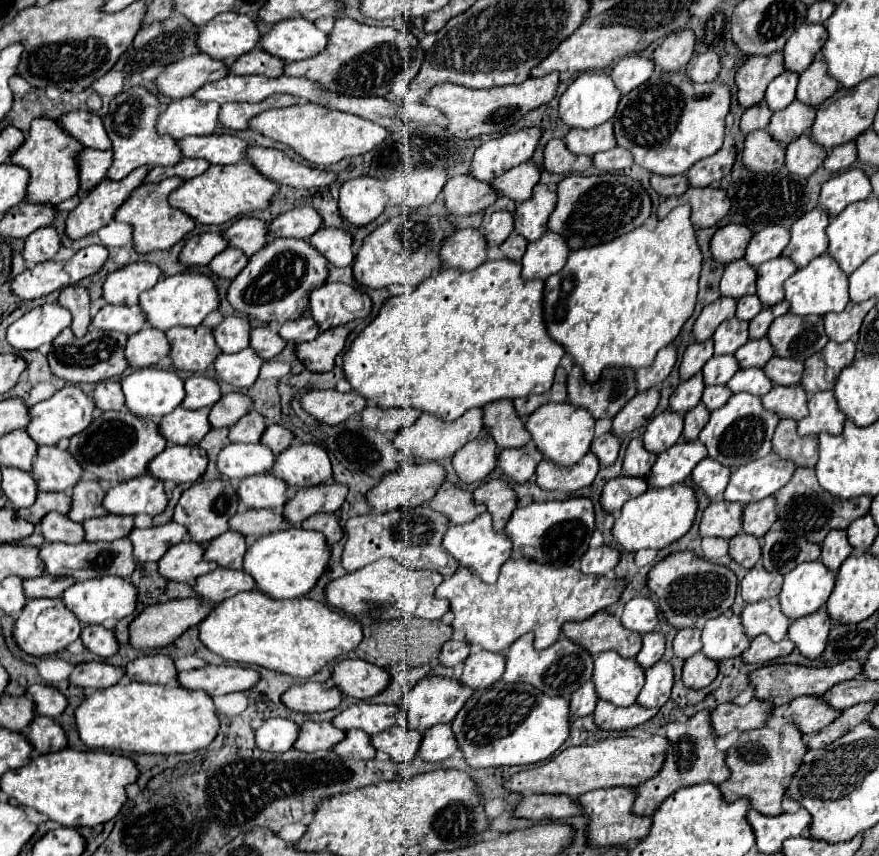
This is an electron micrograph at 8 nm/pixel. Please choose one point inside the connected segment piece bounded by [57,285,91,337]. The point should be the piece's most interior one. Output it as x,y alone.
76,299

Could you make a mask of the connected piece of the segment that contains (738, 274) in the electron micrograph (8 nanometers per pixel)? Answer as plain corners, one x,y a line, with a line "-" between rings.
741,259
733,261
725,265
723,277
721,277
721,295
733,297
733,299
739,299
743,295
753,295
755,279
757,279
757,273
749,263
743,263

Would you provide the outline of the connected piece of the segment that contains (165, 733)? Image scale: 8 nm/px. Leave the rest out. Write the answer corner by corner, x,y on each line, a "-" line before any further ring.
149,683
113,685
103,691
93,691
75,709
75,721
79,739
89,749
111,753
193,753
205,749
219,729
219,719
209,695

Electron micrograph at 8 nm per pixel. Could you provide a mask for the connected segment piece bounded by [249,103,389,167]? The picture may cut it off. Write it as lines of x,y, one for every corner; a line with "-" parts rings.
315,103
291,105
287,109
267,109
265,113
251,119
249,127
263,133
265,137
271,137
275,141
281,141
281,143
293,147
301,157
305,157
315,167
327,167
345,157
363,155
363,153
375,149
377,145
381,145
389,135
389,129
385,129
373,121
367,121
353,113
327,109
327,107
315,105

